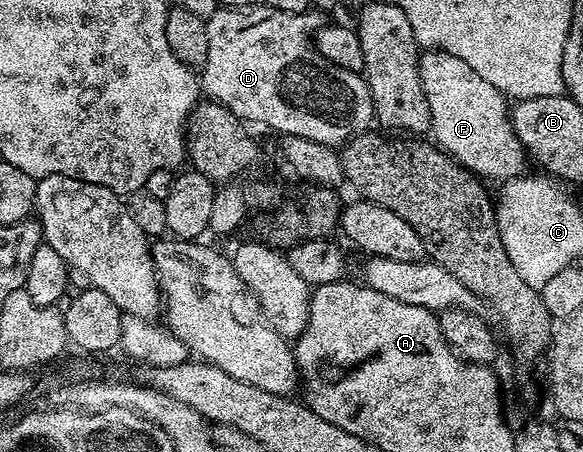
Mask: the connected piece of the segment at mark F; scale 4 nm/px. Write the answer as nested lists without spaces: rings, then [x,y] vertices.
[[[432,48],[419,57],[420,79],[432,117],[430,134],[435,145],[481,179],[521,177],[525,173],[526,155],[524,145],[512,130],[506,95],[494,88],[494,84],[486,84],[478,72],[445,50]]]

